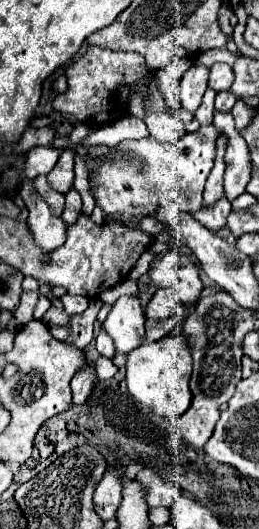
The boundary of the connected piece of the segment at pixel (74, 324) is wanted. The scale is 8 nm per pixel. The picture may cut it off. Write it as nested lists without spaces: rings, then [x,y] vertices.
[[[93,297],[89,301],[89,307],[81,313],[81,315],[73,315],[69,321],[67,327],[49,327],[51,335],[61,339],[61,341],[69,341],[73,343],[77,349],[85,349],[91,341],[93,341],[93,325],[95,325],[95,319],[97,319],[97,313],[101,309],[101,299]]]

